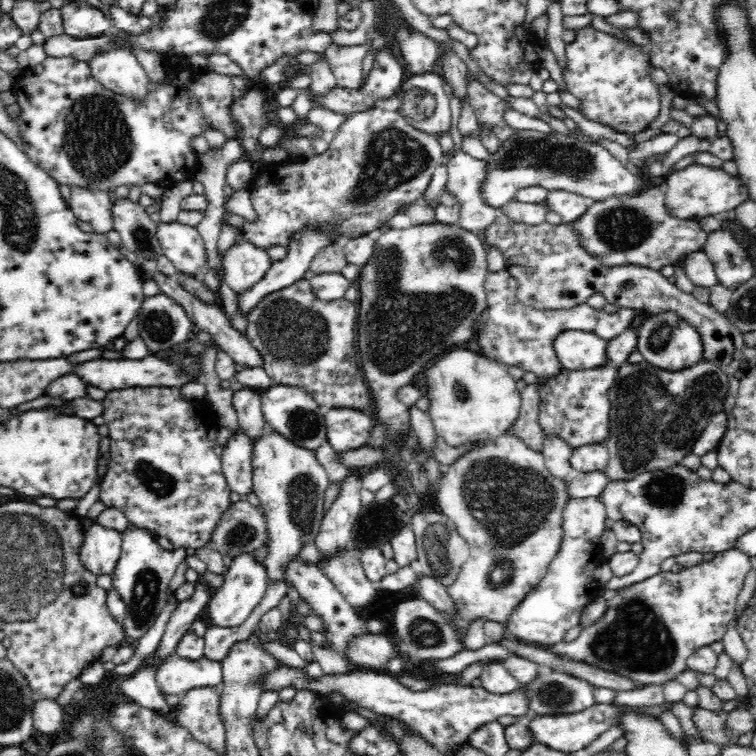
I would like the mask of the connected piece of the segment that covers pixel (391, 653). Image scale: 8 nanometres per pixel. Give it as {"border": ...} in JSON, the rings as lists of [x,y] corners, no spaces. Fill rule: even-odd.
{"border":[[[368,633],[352,637],[345,648],[345,656],[351,664],[386,672],[391,658],[400,656],[397,645],[383,633]]]}

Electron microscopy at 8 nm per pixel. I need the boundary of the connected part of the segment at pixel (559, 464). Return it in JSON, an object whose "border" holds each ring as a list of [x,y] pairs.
{"border":[[[544,437],[543,456],[545,466],[552,476],[558,480],[568,480],[573,472],[571,457],[573,449],[564,439],[556,437]]]}

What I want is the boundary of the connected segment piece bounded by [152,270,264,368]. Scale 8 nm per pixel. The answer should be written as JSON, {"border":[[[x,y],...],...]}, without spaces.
{"border":[[[156,270],[152,280],[157,282],[162,293],[167,294],[170,298],[180,303],[184,307],[188,317],[190,317],[192,324],[196,325],[199,330],[206,331],[210,335],[210,338],[218,343],[217,348],[227,352],[236,364],[243,364],[248,368],[256,368],[256,366],[262,368],[264,366],[264,359],[260,356],[260,351],[256,350],[250,344],[250,341],[231,325],[230,319],[219,305],[206,304],[198,300],[194,294],[190,294],[190,292],[186,292],[182,288],[177,277],[162,274],[159,270]]]}

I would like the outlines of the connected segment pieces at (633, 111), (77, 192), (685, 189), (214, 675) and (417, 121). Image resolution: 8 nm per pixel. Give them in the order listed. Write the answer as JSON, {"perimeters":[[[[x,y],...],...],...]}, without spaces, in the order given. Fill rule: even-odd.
{"perimeters":[[[[593,26],[578,29],[574,39],[567,45],[567,65],[562,68],[562,75],[566,90],[580,99],[581,110],[578,111],[586,118],[630,137],[646,130],[660,114],[658,85],[648,72],[652,55],[630,40],[617,40]]],[[[70,187],[70,210],[78,220],[88,222],[96,234],[108,234],[114,230],[112,203],[108,193],[90,190],[88,187]]],[[[692,163],[684,170],[670,173],[664,178],[664,203],[666,210],[676,218],[697,222],[707,216],[721,216],[729,210],[734,210],[742,202],[750,199],[746,185],[739,176],[732,176],[722,168],[713,168]]],[[[170,654],[156,671],[158,688],[164,696],[182,696],[191,688],[220,686],[223,671],[220,662],[206,658],[188,660]]],[[[436,73],[409,74],[401,88],[401,111],[418,130],[437,139],[452,128],[450,98]]]]}

